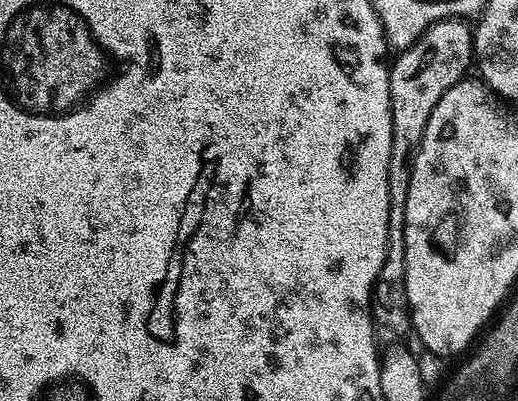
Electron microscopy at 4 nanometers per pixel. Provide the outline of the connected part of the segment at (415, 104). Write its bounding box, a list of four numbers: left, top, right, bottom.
[371,17,473,347]

